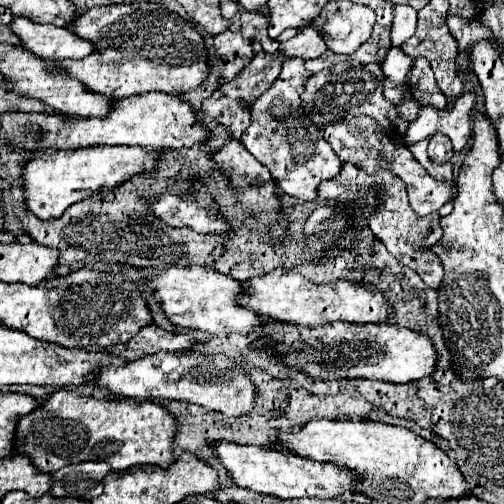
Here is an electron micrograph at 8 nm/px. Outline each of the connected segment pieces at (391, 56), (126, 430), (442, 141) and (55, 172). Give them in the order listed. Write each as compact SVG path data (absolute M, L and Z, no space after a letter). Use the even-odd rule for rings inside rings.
M395 46L387 52L385 60L381 62L385 78L393 84L405 84L411 66L413 66L413 60L403 52L403 48L395 48Z
M57 390L37 410L17 422L13 456L27 456L39 472L57 472L65 464L85 460L107 462L111 470L127 470L139 464L167 468L175 462L171 454L175 428L173 416L151 400L97 400Z
M435 134L431 140L429 140L429 158L437 164L445 164L449 162L453 156L453 146L451 146L451 140L443 134Z
M89 146L89 148L79 148L79 150L43 150L41 156L35 156L33 160L25 162L21 168L21 188L25 194L25 208L33 212L41 220L51 220L59 218L71 204L99 192L101 188L113 188L129 180L133 174L139 172L151 172L153 164L157 160L159 150L145 150L139 146Z

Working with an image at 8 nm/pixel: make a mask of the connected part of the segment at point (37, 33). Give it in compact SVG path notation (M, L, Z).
M13 18L9 28L15 30L21 46L41 60L57 62L63 58L85 58L93 52L93 44L81 40L69 28L35 24L27 18Z

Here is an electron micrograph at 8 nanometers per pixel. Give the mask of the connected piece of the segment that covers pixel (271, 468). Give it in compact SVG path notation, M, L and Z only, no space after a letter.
M217 442L217 446L213 446L213 452L217 460L227 468L229 476L235 480L237 486L249 488L261 494L271 494L271 496L287 500L287 498L305 498L305 496L339 498L345 492L353 492L351 482L355 474L351 470L345 470L333 464L315 462L285 450L261 448L261 446L237 446L233 442Z

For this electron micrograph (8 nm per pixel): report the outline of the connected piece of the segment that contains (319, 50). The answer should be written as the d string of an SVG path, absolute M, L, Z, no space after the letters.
M305 26L299 30L299 34L287 42L283 42L281 50L287 56L299 56L303 60L307 58L317 58L321 56L327 46L325 46L325 38L321 38L321 34L317 34L313 30L313 26Z

